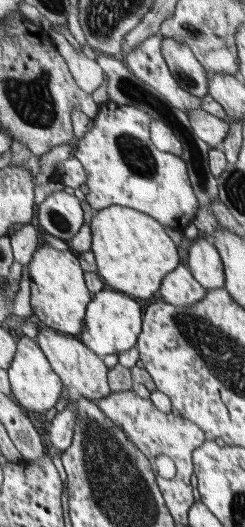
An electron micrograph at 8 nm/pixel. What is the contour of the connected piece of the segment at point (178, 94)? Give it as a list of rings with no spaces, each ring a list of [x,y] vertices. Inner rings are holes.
[[[153,34],[147,36],[135,48],[124,47],[127,69],[138,80],[152,86],[174,108],[178,108],[184,113],[196,108],[200,109],[201,98],[182,90],[169,73],[160,52],[160,39],[161,36]]]

